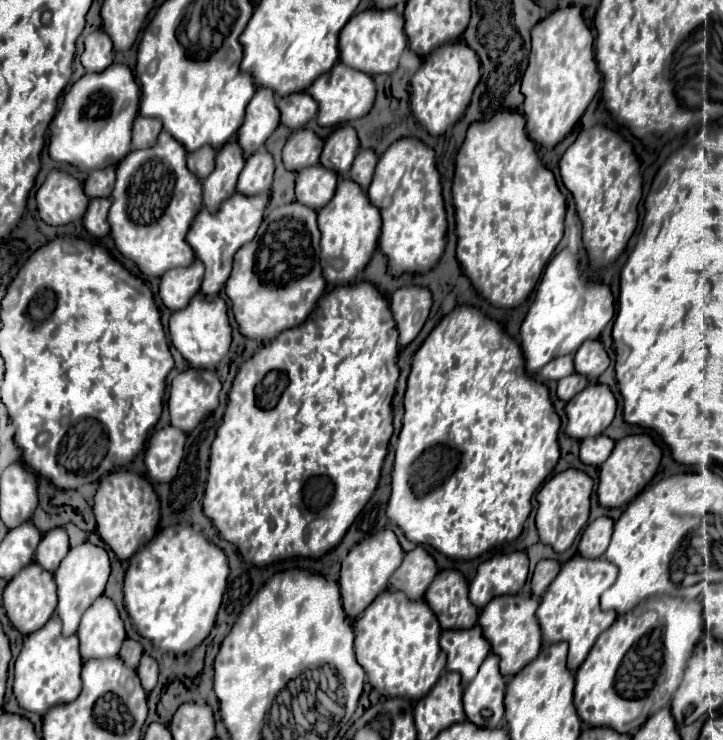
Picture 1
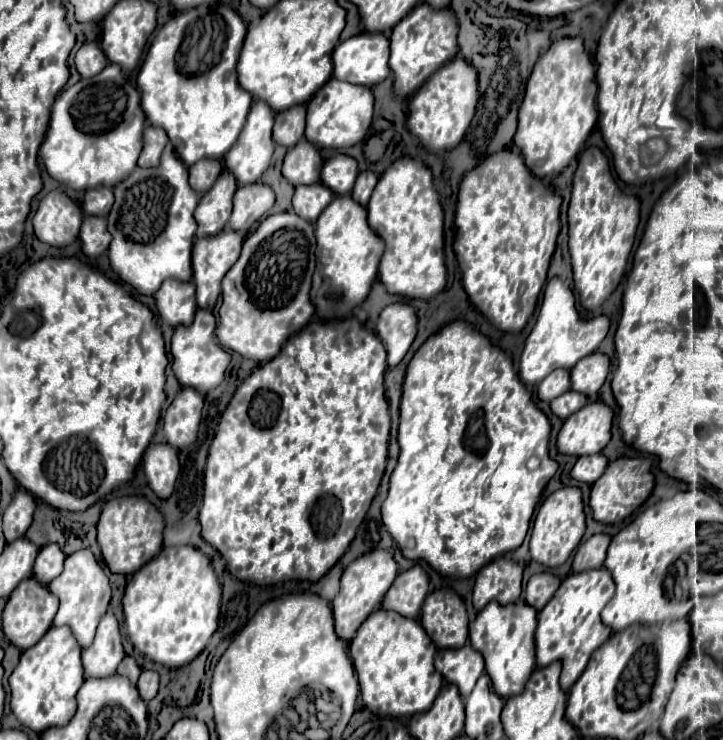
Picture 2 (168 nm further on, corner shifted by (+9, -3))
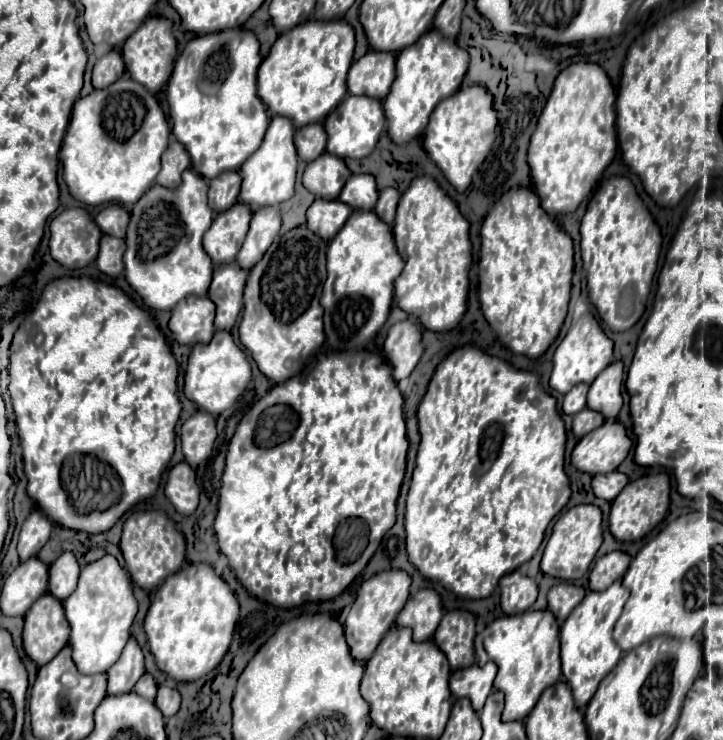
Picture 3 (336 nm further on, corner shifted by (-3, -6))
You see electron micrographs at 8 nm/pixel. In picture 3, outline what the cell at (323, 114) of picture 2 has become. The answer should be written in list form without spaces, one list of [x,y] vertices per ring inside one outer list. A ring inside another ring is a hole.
[[[350,94],[324,120],[324,130],[328,134],[326,150],[330,154],[340,156],[340,158],[366,158],[374,150],[384,126],[386,126],[386,118],[384,118],[384,110],[382,110],[382,102],[380,100],[368,98],[368,96]]]

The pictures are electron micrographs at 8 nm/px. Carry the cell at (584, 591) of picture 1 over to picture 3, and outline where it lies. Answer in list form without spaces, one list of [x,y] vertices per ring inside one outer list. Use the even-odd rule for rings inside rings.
[[[614,582],[604,592],[588,592],[580,606],[568,616],[564,626],[560,628],[560,642],[562,642],[562,672],[568,680],[568,686],[574,692],[576,706],[584,710],[592,696],[598,690],[600,680],[620,662],[622,650],[612,640],[612,628],[622,614],[622,608],[628,600],[628,590],[622,582]]]

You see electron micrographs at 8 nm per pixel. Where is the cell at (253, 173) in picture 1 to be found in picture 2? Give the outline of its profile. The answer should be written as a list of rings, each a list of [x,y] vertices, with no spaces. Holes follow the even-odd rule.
[[[260,181],[252,183],[252,187],[238,187],[232,201],[234,209],[228,227],[246,233],[262,215],[270,211],[270,207],[274,205],[274,193],[264,181]]]

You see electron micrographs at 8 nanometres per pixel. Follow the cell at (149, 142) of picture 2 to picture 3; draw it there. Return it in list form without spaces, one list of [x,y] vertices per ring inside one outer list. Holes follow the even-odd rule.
[[[172,140],[166,154],[162,156],[162,170],[156,178],[156,184],[160,186],[180,186],[180,174],[190,168],[190,158],[186,148]]]

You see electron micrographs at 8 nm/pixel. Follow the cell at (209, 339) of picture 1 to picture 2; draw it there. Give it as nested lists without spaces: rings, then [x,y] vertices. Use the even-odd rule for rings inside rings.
[[[198,309],[194,315],[192,325],[178,325],[174,335],[172,335],[172,345],[170,345],[174,363],[174,375],[180,381],[180,385],[194,387],[202,395],[206,395],[210,389],[222,383],[224,371],[230,363],[230,355],[220,347],[220,343],[214,337],[214,315],[210,309]]]

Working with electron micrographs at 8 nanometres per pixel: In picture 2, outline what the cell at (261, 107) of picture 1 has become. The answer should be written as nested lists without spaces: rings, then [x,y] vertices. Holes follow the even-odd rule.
[[[254,101],[236,147],[232,147],[232,151],[224,157],[224,163],[234,173],[238,185],[258,181],[268,167],[274,151],[272,123],[274,111],[268,103]]]

